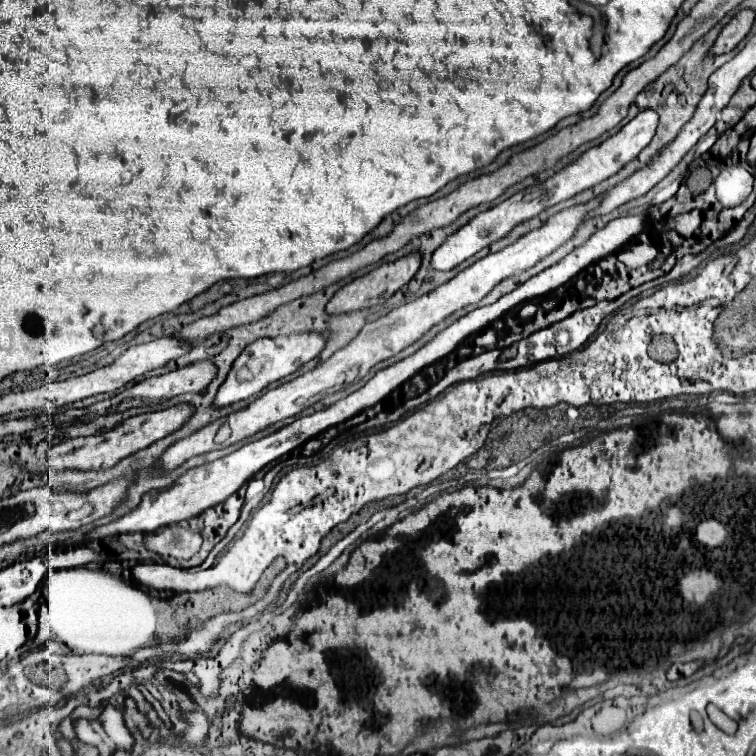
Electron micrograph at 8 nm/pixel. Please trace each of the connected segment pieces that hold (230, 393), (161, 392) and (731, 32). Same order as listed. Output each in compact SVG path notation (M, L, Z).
M300 334L300 336L276 336L276 338L260 338L252 344L248 344L242 354L236 358L236 362L232 364L230 374L226 376L224 384L220 386L216 400L212 402L214 408L224 408L230 406L234 402L246 400L250 396L256 396L258 392L262 392L268 384L278 382L280 378L296 372L302 364L306 364L308 360L316 358L320 354L320 350L324 348L324 338L314 336L314 334Z
M202 360L162 376L146 378L126 388L124 392L120 392L114 398L112 410L116 410L118 406L118 412L120 412L126 408L126 404L132 404L132 402L138 402L138 406L162 404L174 396L180 396L186 392L198 392L200 388L206 388L210 384L212 376L216 376L216 368L212 368L212 362Z
M744 8L740 10L736 16L732 16L732 20L722 28L720 36L716 38L716 44L712 46L712 52L716 54L724 54L730 52L732 48L736 48L736 44L740 40L746 38L746 34L750 32L754 22L754 10L752 8Z

